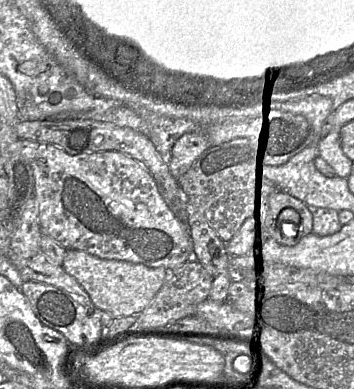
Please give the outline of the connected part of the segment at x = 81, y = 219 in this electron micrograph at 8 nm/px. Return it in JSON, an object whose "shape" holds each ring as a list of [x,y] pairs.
{"shape":[[[20,139],[17,143],[21,156],[31,166],[33,172],[34,196],[38,203],[41,235],[48,235],[66,250],[81,250],[101,259],[127,261],[143,264],[152,268],[163,267],[165,269],[173,269],[192,259],[192,240],[188,233],[187,225],[183,224],[177,218],[173,210],[162,197],[150,172],[135,159],[118,151],[99,151],[70,155],[60,147],[48,143],[41,143],[28,139]]]}

